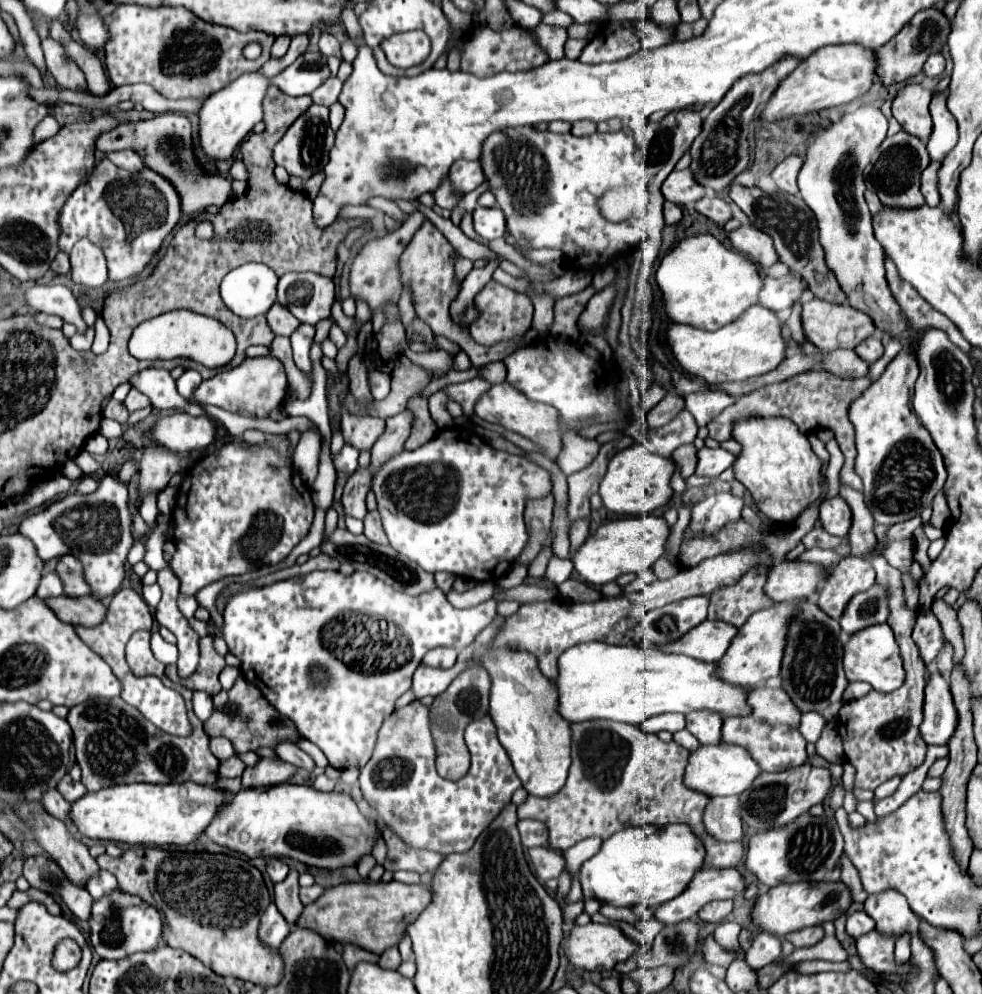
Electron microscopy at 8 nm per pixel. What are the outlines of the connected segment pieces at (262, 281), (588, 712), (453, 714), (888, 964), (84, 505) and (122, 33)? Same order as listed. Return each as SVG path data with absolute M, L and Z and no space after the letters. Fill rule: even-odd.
M246 263L230 271L220 293L226 307L240 317L256 317L268 313L276 301L276 273L262 263Z
M590 641L586 645L576 645L564 651L558 657L558 677L552 679L558 691L558 707L560 715L570 721L590 721L590 719L614 719L624 723L642 725L648 717L658 713L690 713L692 709L712 709L714 713L726 715L744 715L748 713L748 703L744 701L746 693L742 687L728 685L712 673L716 671L716 663L702 663L686 655L664 655L656 649L642 649L636 645L604 645L600 641Z
M468 667L464 669L450 687L440 693L430 705L430 731L436 741L436 767L438 773L446 779L460 779L470 769L470 751L464 743L464 729L474 719L480 719L488 713L488 697L490 697L490 675L484 667Z
M874 929L872 933L858 937L856 949L858 949L862 963L868 969L872 969L876 973L898 973L902 977L908 977L912 963L906 961L904 965L896 965L896 961L894 961L894 941L896 941L894 937L882 935L880 931Z
M102 475L98 489L90 495L68 493L64 499L50 503L44 511L22 519L20 533L30 537L38 549L42 561L62 555L74 555L84 567L84 581L92 589L96 601L106 601L122 585L126 573L124 563L132 547L132 511L128 497L128 483L116 475Z
M120 5L104 17L108 41L104 45L106 69L114 87L128 83L148 83L164 97L208 97L224 89L236 77L260 69L270 59L270 47L276 37L264 31L240 33L230 27L200 21L184 7L140 7ZM248 43L260 43L262 55L254 61L242 55Z

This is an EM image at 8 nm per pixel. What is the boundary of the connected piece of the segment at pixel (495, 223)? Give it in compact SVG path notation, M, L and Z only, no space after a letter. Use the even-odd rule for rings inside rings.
M476 207L474 209L474 229L486 239L500 239L506 231L506 221L500 207Z

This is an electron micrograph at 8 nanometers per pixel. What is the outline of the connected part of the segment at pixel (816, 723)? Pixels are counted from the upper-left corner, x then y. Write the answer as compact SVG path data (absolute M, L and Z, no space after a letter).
M804 713L802 719L800 719L800 735L808 743L816 743L822 729L824 729L824 725L826 725L826 721L818 713Z

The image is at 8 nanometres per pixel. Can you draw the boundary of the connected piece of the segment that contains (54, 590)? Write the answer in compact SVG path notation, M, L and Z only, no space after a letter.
M50 571L46 575L42 575L42 581L40 581L40 587L38 587L38 593L36 593L40 599L46 599L46 597L58 597L62 595L62 585L60 585L60 579Z

